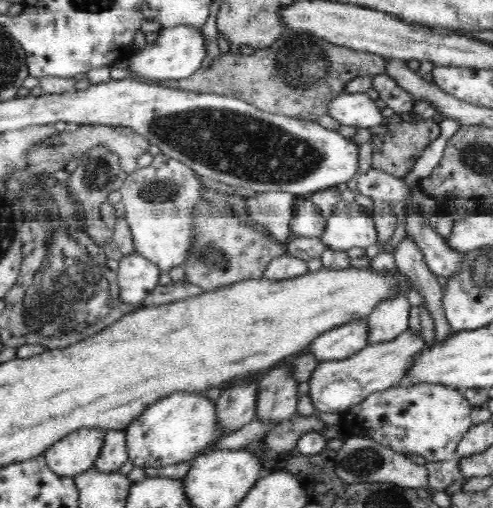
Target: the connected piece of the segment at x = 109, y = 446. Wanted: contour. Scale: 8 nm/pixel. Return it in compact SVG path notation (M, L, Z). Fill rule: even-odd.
M109 430L93 468L105 473L116 472L129 459L125 437L124 430Z

